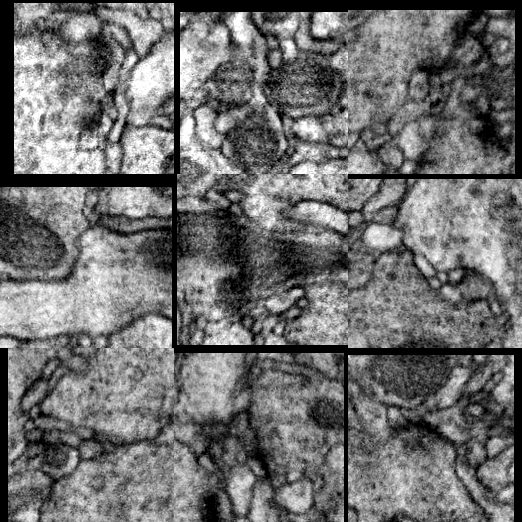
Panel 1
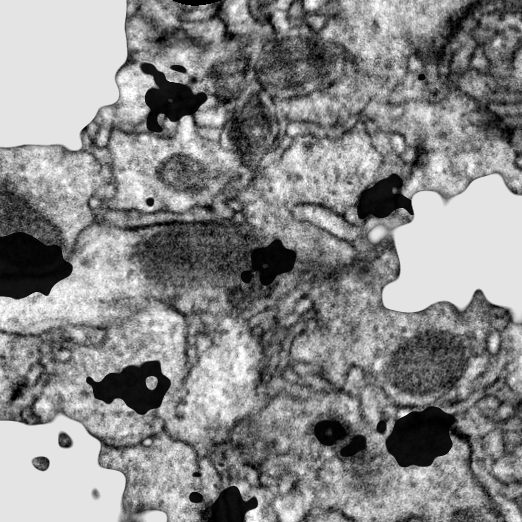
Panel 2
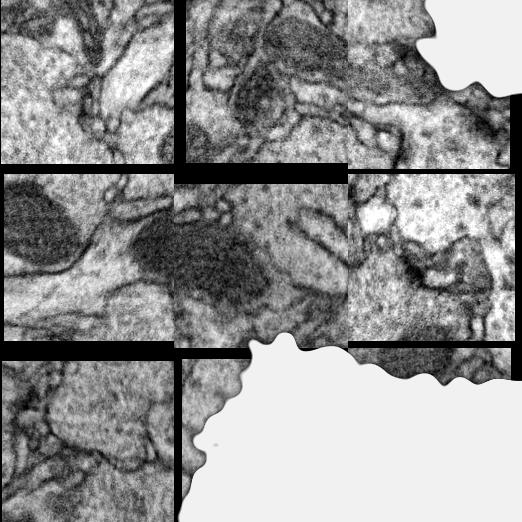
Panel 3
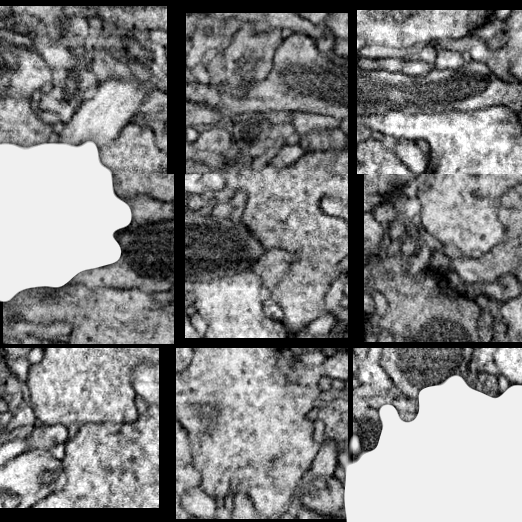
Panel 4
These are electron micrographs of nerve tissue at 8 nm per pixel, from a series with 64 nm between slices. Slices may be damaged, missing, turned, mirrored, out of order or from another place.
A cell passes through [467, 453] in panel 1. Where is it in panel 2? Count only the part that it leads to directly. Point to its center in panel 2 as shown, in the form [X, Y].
[495, 445]

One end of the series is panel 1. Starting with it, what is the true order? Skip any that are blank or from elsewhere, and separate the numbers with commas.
1, 2, 3, 4

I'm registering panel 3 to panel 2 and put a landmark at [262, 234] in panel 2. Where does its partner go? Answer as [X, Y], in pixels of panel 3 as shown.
[252, 240]

